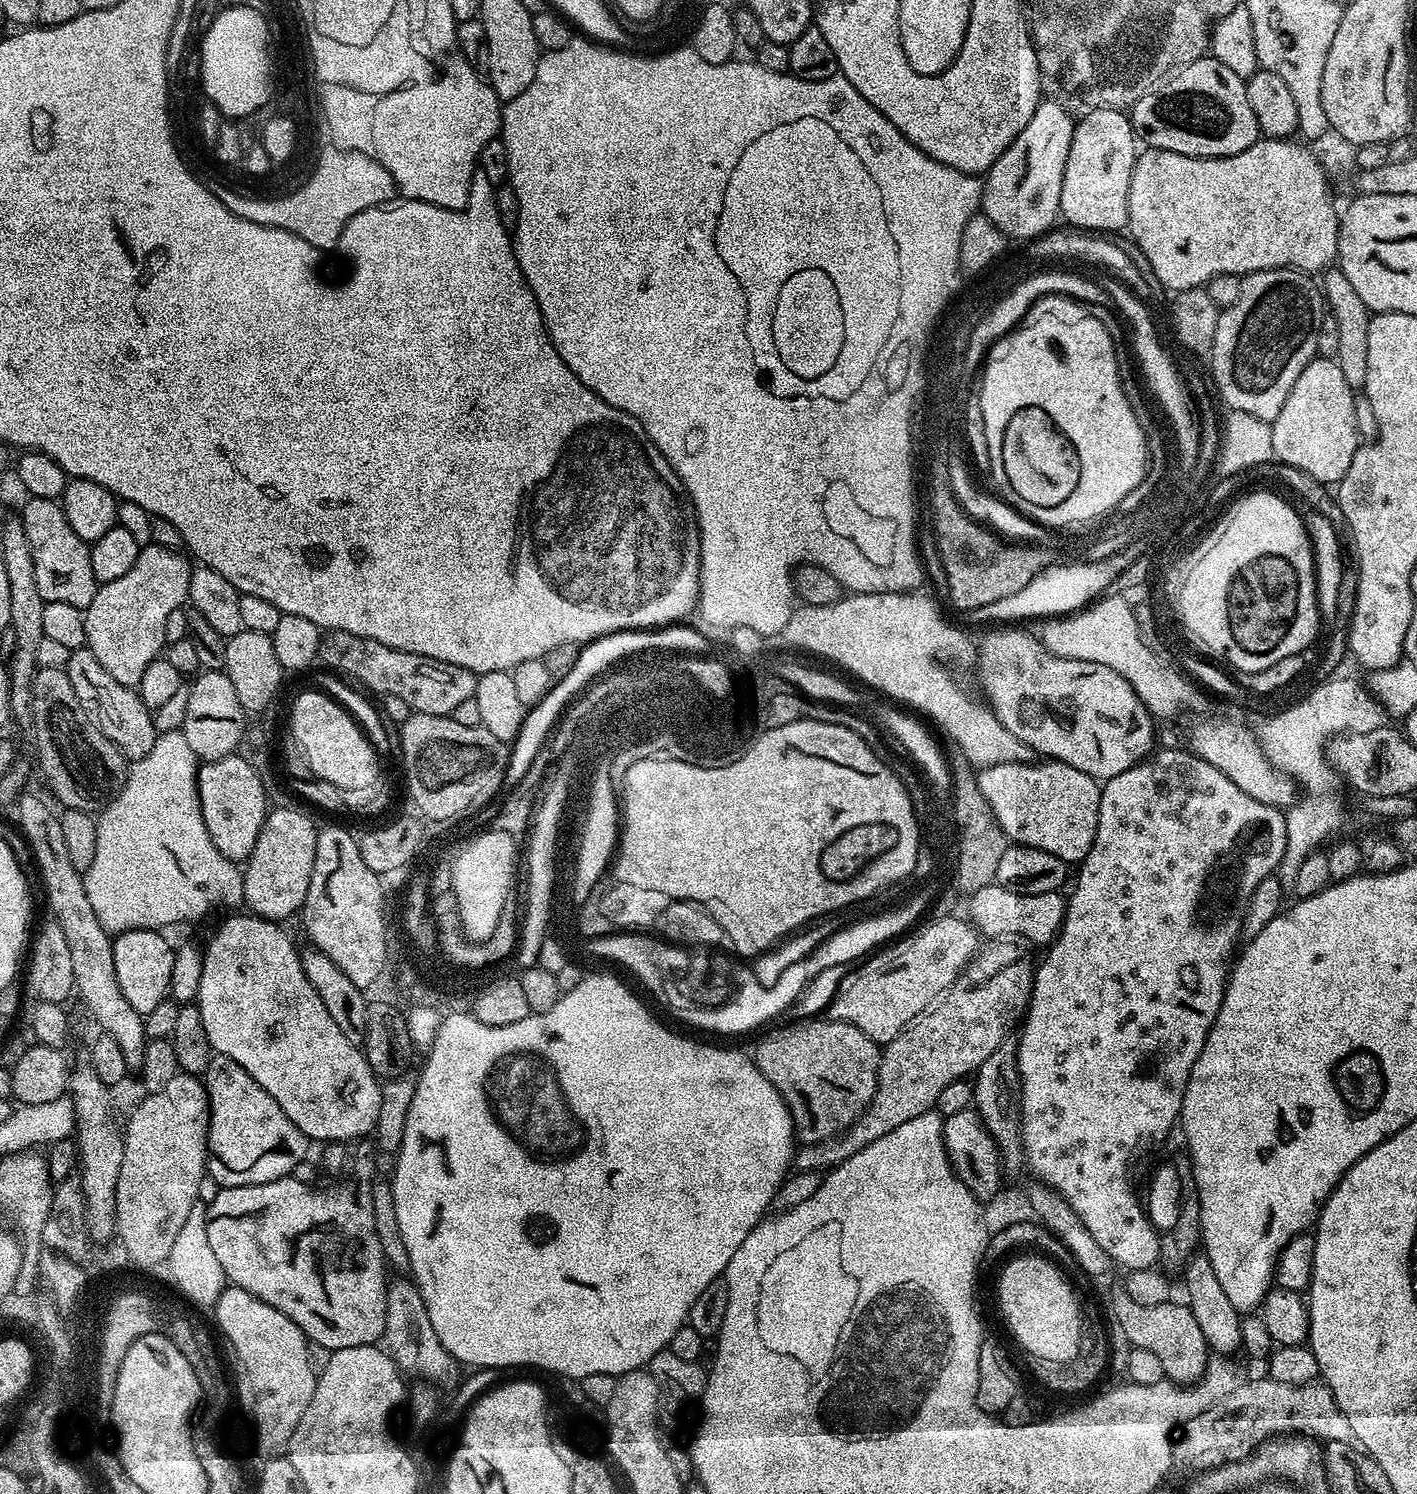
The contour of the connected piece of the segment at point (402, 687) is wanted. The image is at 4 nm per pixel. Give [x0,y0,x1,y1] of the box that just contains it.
[319,628,477,716]

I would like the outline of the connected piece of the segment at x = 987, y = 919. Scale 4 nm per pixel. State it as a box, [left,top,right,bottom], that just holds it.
[967,882,1066,946]

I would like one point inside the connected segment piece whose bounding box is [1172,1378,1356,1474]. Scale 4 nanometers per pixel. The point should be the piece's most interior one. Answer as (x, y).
(1229, 1431)

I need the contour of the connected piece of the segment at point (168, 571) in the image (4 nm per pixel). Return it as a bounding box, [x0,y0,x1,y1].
[84,544,193,688]

